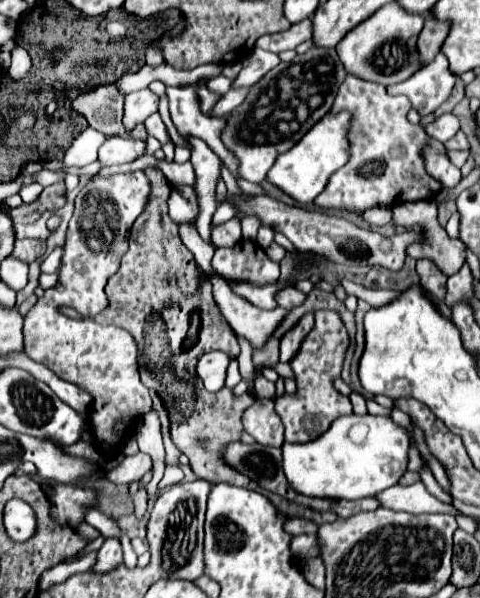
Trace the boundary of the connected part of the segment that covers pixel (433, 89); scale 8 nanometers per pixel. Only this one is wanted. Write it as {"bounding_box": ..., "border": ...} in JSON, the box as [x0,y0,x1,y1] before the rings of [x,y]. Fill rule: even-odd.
{"bounding_box":[387,52,455,116],"border":[[[439,52],[433,62],[417,70],[409,80],[387,86],[389,94],[403,94],[411,100],[413,108],[425,116],[435,112],[451,94],[455,76],[449,72],[447,58]]]}

